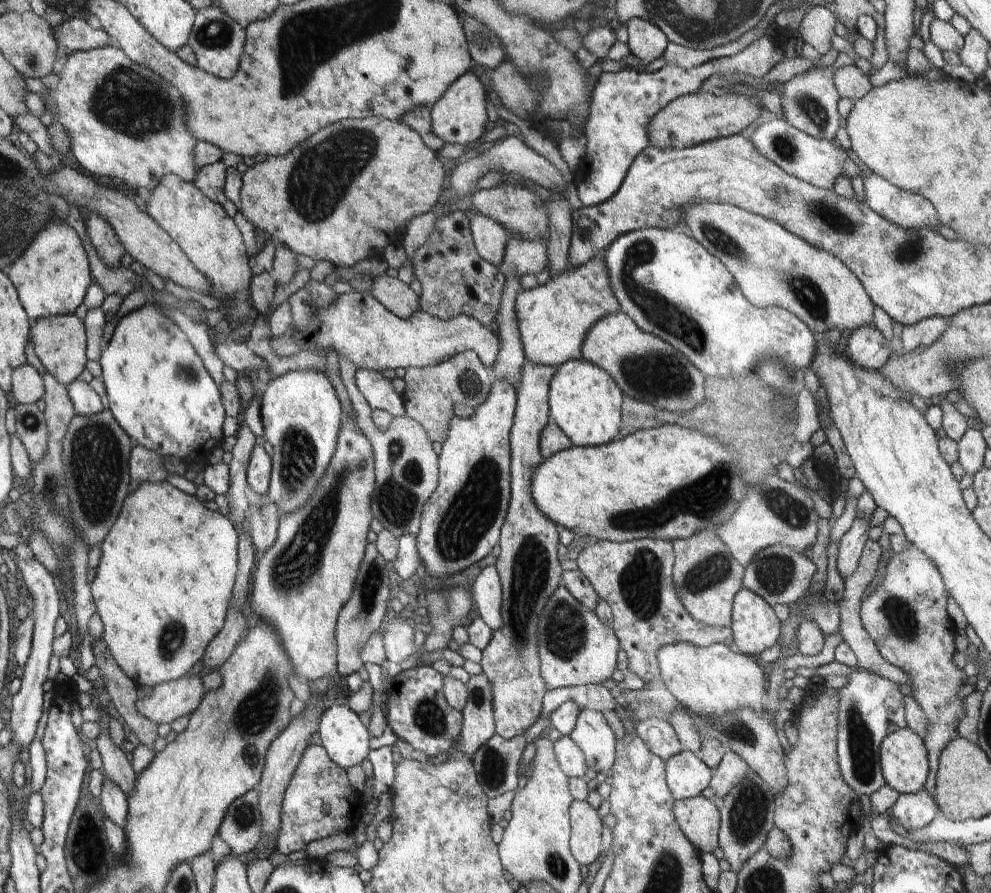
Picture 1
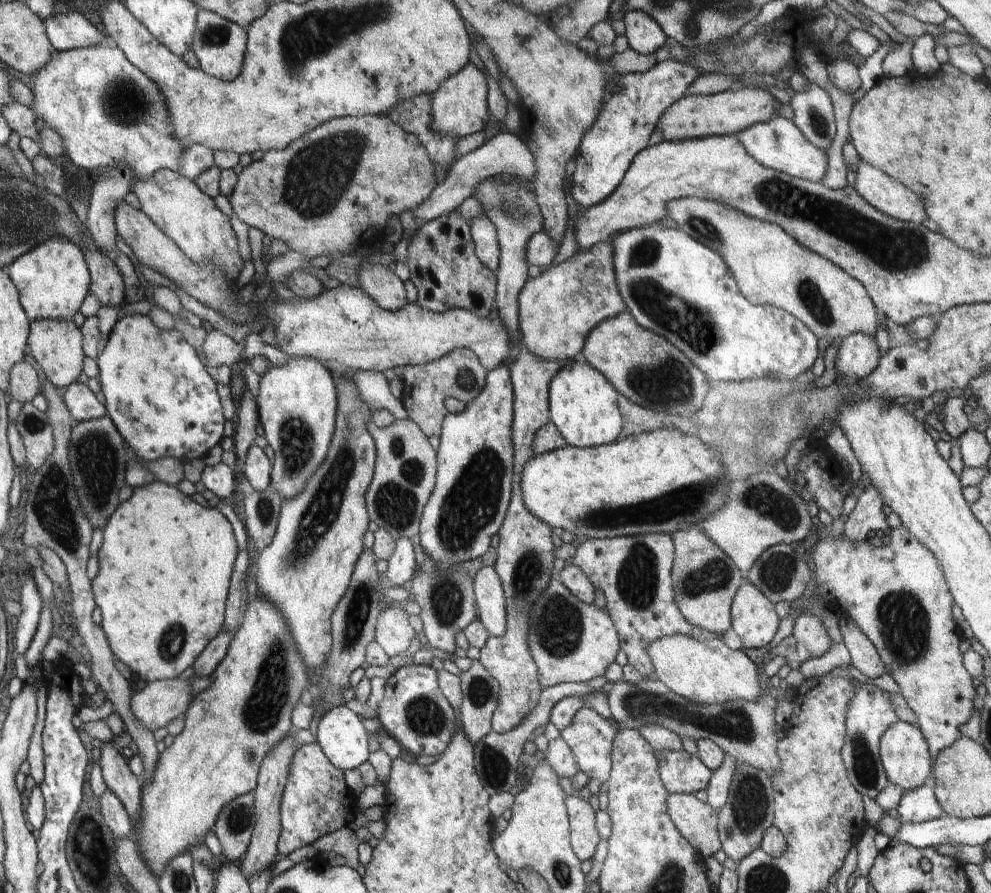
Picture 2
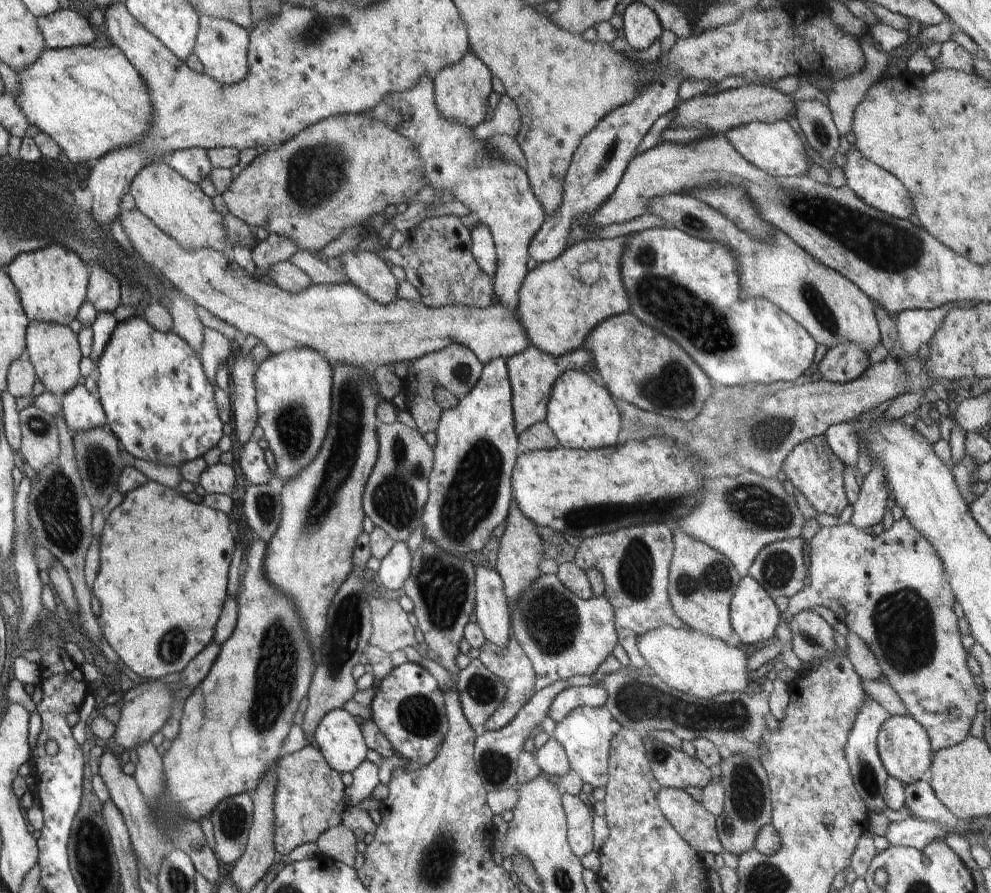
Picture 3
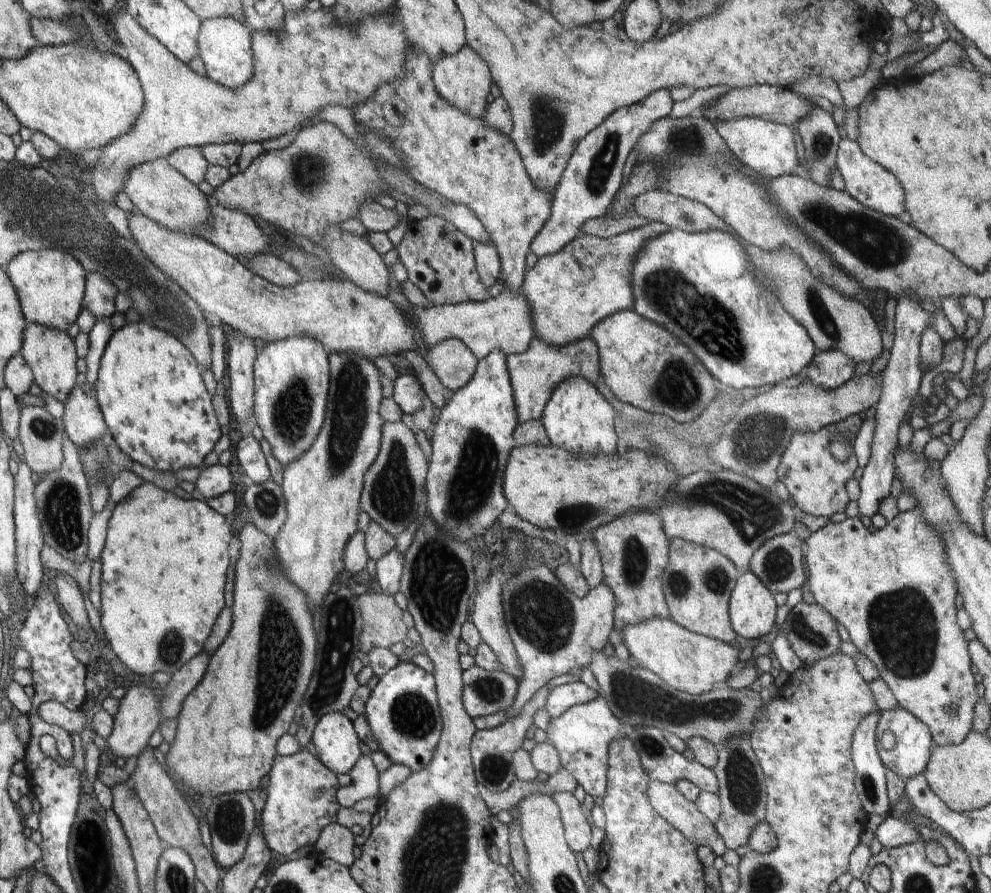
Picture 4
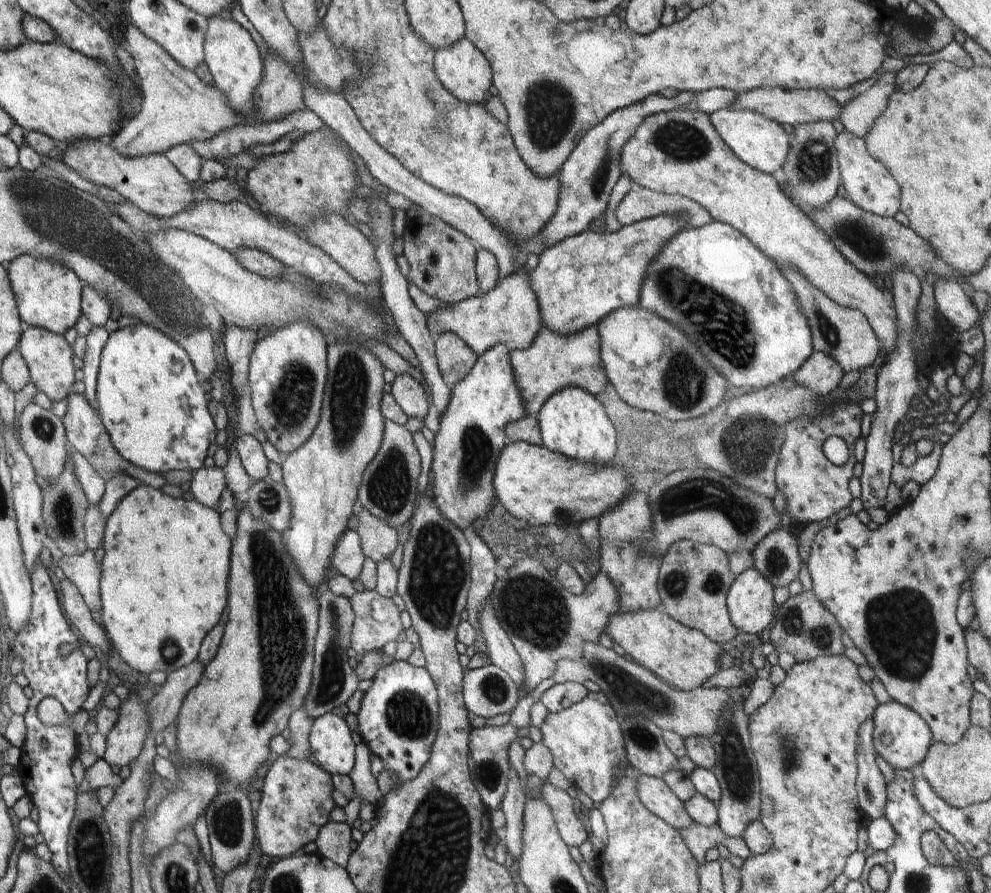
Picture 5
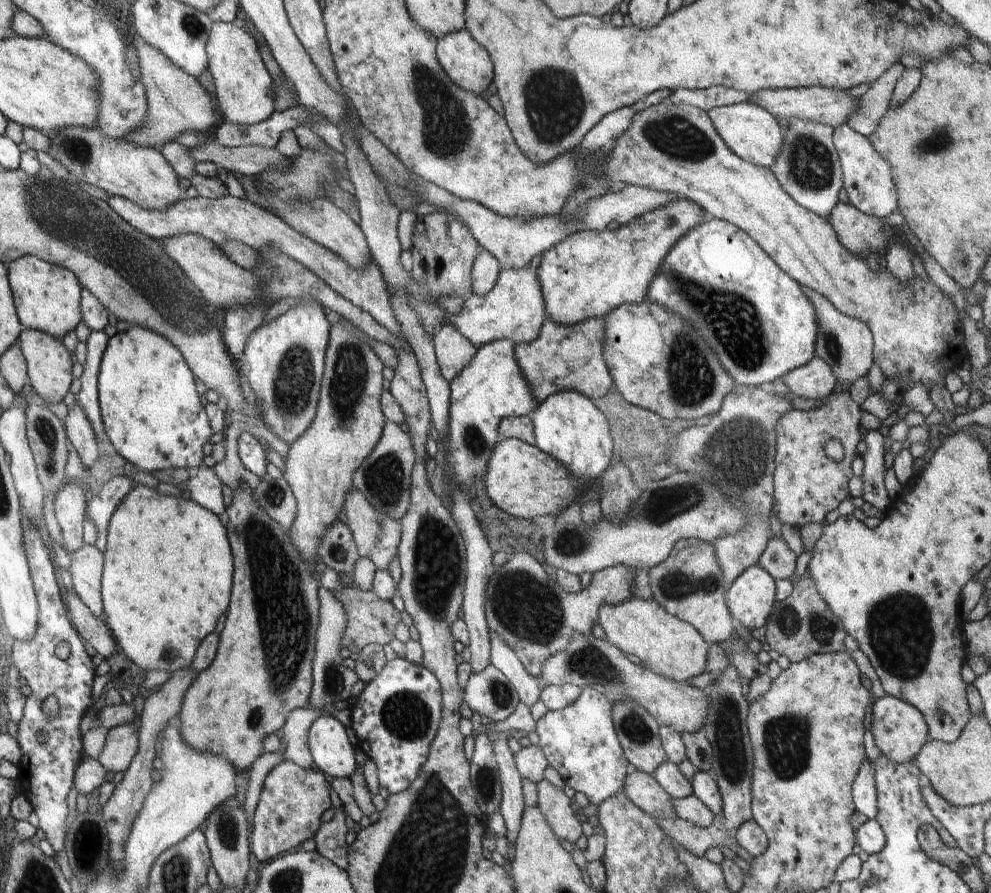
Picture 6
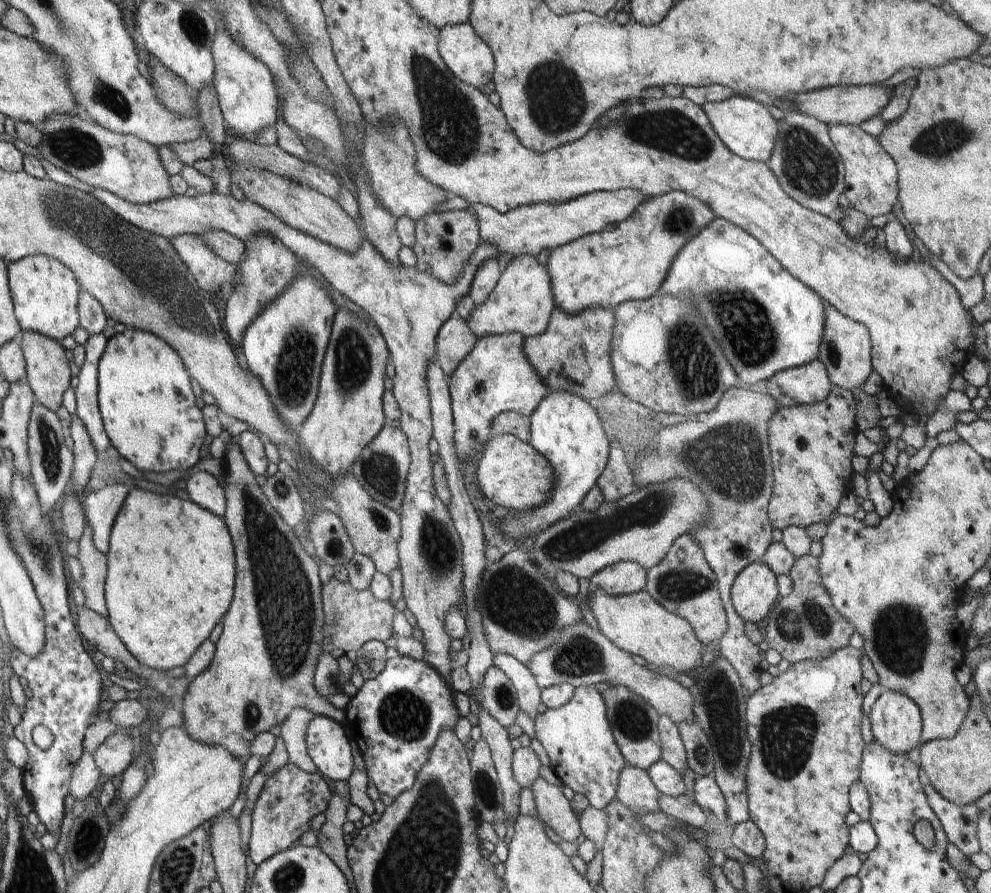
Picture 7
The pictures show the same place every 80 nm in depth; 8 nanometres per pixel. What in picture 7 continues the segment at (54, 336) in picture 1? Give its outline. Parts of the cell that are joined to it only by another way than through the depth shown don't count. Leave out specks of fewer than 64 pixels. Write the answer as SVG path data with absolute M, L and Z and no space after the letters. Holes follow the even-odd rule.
M32 331L22 332L19 341L25 360L26 381L40 404L44 405L48 410L56 412L61 406L62 394L68 390L70 380L73 377L70 373L70 365L68 365L69 361L66 357L65 348L59 341Z

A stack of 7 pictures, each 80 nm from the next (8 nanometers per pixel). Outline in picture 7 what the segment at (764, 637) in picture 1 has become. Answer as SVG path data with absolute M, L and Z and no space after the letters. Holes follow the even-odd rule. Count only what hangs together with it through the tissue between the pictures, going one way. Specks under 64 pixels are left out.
M762 562L741 570L731 588L733 609L754 624L766 618L779 597L776 575Z

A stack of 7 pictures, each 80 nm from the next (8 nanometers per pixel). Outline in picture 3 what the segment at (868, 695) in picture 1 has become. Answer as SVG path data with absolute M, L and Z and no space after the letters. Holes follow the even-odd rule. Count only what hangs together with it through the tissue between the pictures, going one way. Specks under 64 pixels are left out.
M871 697L866 698L862 708L858 710L856 722L854 722L852 730L850 730L845 748L845 756L850 766L854 787L858 796L862 798L862 802L866 804L867 812L882 812L887 808L886 802L884 802L884 794L886 794L889 775L886 773L879 756L877 739L880 728L888 718L892 718L892 716L876 700L872 700Z

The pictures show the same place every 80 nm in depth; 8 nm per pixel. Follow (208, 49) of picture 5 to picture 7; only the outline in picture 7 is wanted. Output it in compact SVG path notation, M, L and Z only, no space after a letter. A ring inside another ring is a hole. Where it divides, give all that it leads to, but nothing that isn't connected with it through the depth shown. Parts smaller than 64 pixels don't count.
M222 24L216 29L211 53L214 61L213 87L217 92L226 127L232 127L241 135L249 135L276 123L278 96L275 80L264 62L233 39Z

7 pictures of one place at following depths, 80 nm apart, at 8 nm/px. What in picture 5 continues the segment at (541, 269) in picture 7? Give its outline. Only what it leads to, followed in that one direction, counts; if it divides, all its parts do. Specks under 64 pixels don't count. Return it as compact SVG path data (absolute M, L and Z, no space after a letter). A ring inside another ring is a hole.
M524 271L504 277L489 293L445 305L426 316L426 324L432 334L456 334L478 357L498 344L506 345L510 351L526 350L543 326L536 295Z

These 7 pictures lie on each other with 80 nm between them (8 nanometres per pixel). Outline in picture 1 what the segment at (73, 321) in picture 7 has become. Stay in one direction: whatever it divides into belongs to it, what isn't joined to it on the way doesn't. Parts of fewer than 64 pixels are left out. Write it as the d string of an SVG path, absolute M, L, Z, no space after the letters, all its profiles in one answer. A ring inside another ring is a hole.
M54 218L6 271L26 315L34 320L74 314L83 304L91 274L82 240L63 218Z

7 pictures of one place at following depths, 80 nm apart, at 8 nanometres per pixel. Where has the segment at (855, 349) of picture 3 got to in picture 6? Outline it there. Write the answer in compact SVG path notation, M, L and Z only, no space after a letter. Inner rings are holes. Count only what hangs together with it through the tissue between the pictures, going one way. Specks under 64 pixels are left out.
M813 356L805 365L785 374L784 382L798 398L820 400L835 392L837 378L832 369L820 357Z

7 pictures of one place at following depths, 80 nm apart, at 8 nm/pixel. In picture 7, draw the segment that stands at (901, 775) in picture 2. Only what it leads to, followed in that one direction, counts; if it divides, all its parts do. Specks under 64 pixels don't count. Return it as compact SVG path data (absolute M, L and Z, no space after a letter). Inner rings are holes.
M883 690L871 708L869 719L873 737L886 750L895 755L914 755L921 742L923 720L921 710L906 695L894 691Z

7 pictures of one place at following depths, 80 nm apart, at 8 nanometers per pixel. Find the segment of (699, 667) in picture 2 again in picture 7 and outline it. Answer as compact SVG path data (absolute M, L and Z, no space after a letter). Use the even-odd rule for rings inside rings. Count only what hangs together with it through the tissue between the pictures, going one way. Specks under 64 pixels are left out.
M596 589L588 604L596 617L599 630L628 654L642 656L646 662L660 668L672 668L678 675L694 671L700 665L705 644L694 634L690 623L668 612L646 590L613 597L602 589Z

